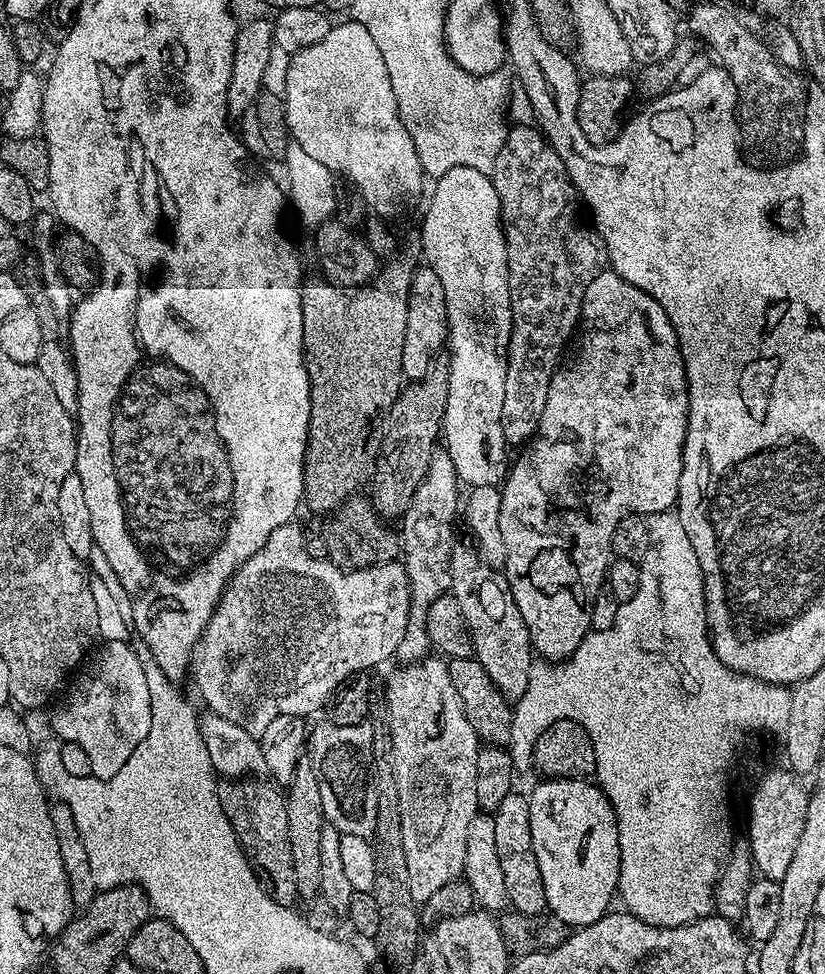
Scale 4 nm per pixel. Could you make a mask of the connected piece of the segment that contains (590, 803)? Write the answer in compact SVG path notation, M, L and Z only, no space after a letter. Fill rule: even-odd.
M544 778L539 782L528 796L530 838L534 838L534 858L542 870L542 886L546 886L547 911L573 929L584 928L608 915L620 886L616 815L600 785L591 779Z

